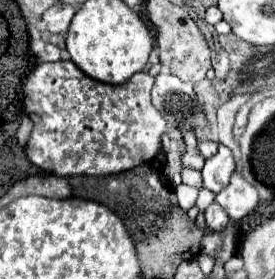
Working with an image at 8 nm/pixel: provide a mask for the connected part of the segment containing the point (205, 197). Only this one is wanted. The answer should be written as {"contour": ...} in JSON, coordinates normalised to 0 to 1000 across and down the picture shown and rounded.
{"contour":[[[742,670],[724,677],[720,713],[709,738],[727,760],[742,756],[782,717],[782,695]]]}

